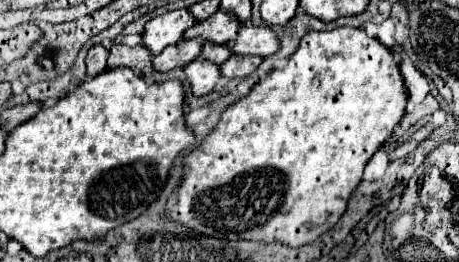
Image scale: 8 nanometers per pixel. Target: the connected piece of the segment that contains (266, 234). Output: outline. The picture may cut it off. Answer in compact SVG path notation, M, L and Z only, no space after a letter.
M338 28L332 32L308 32L300 40L300 48L288 58L288 64L280 70L272 70L272 74L264 80L260 80L254 90L244 96L240 102L228 106L222 112L222 118L218 126L202 140L198 148L194 148L184 158L184 178L180 188L170 196L168 200L168 218L192 226L194 230L214 236L214 238L226 238L226 240L262 240L262 242L274 242L280 240L290 246L304 246L308 242L314 242L318 236L328 232L344 214L350 196L358 188L364 166L372 158L372 154L384 146L384 142L392 136L394 126L402 120L408 104L408 92L404 86L404 78L400 74L400 64L394 58L394 52L386 48L380 40L370 38L364 28Z

